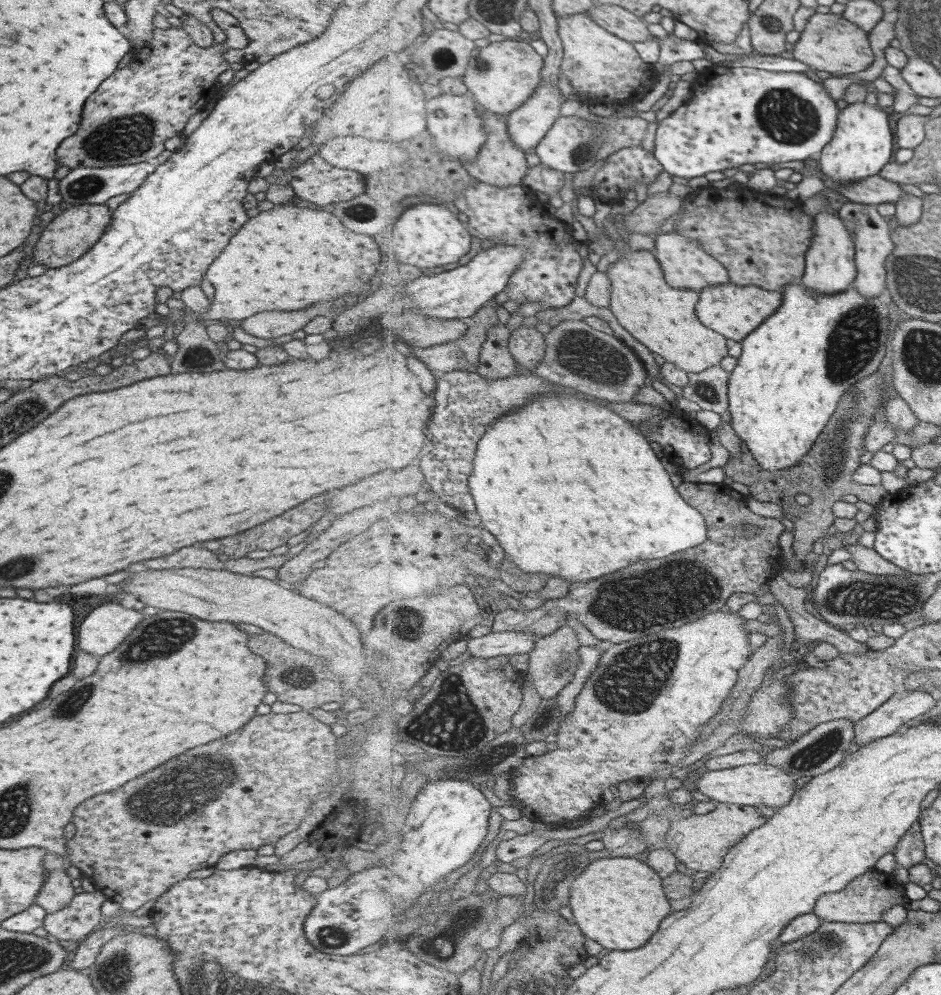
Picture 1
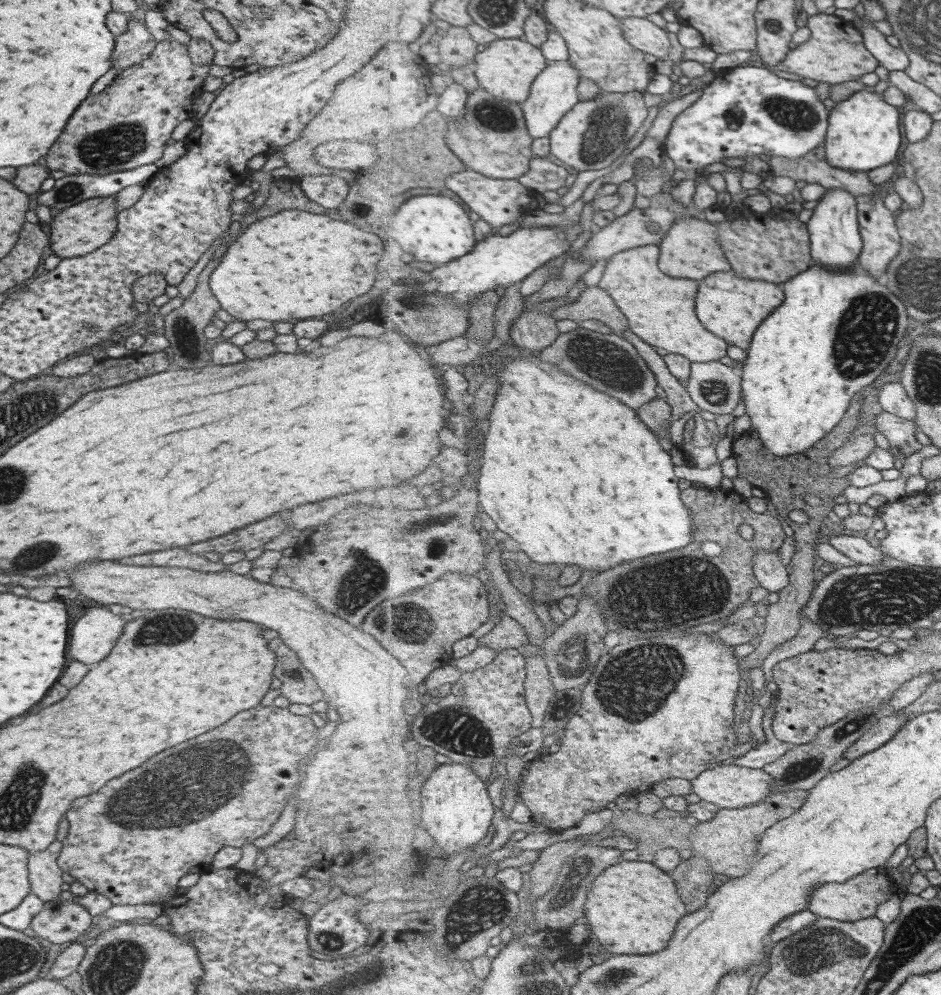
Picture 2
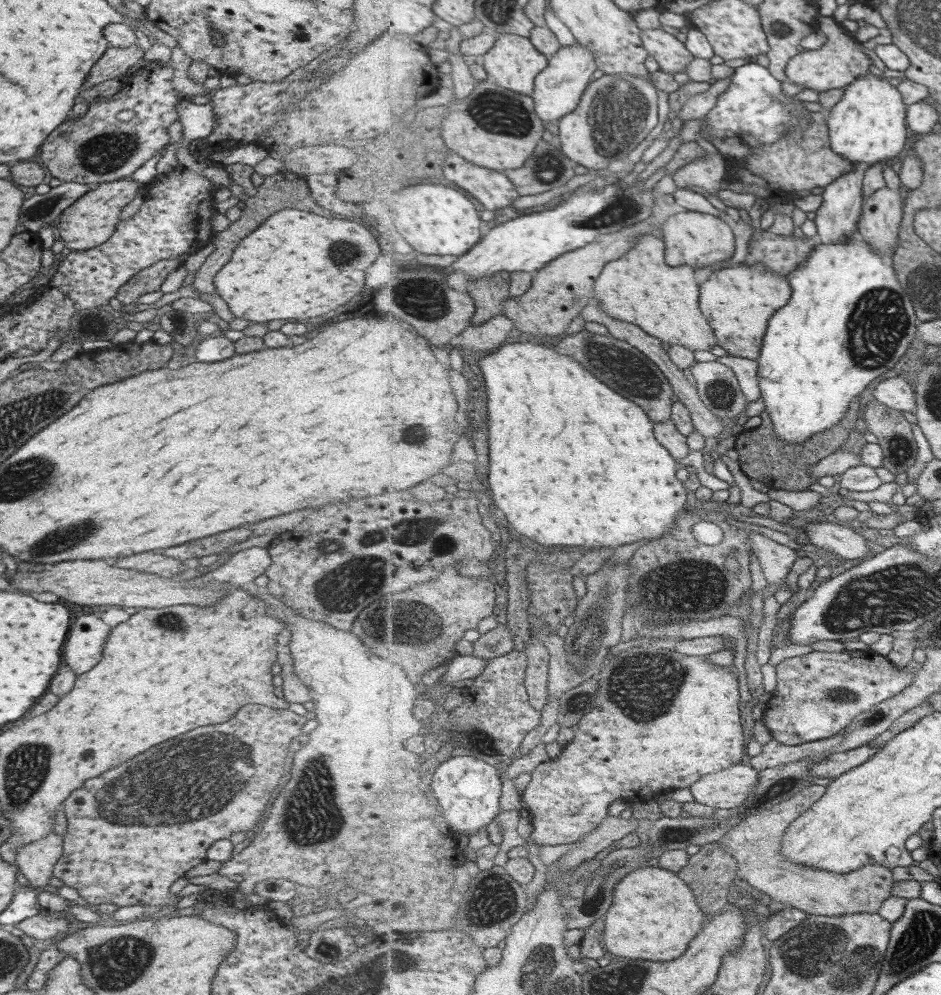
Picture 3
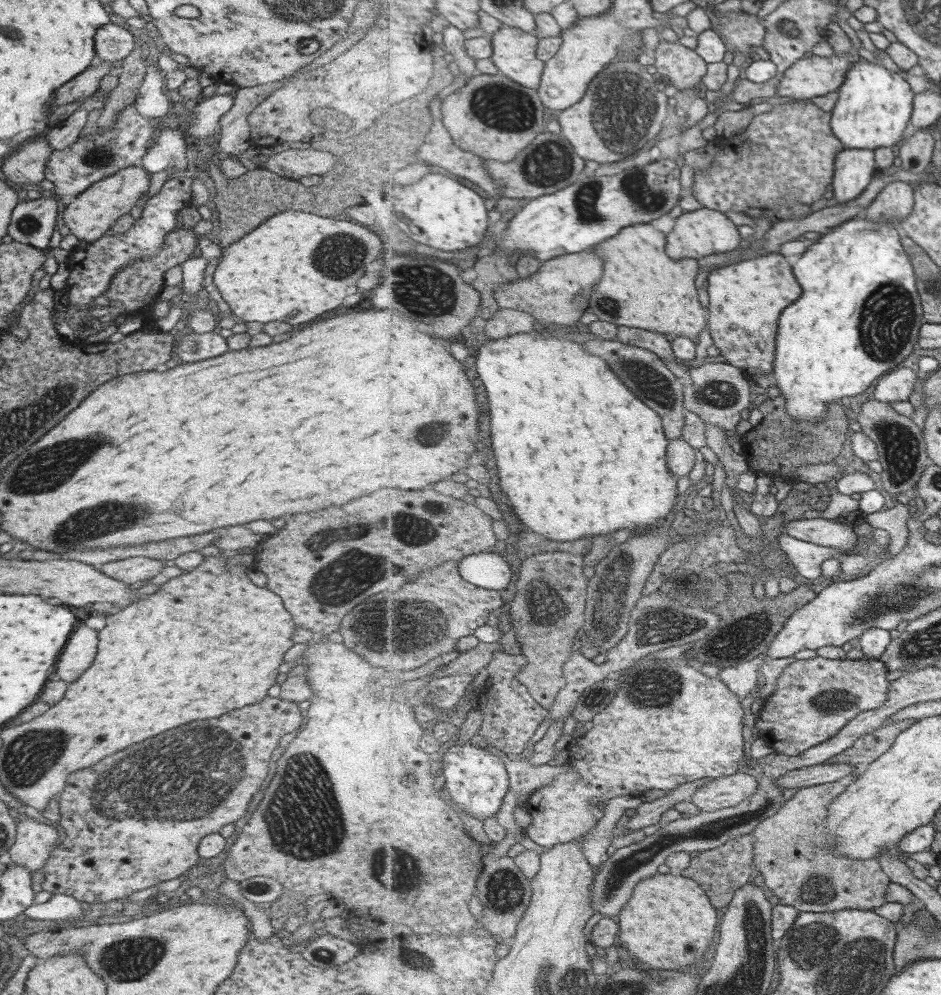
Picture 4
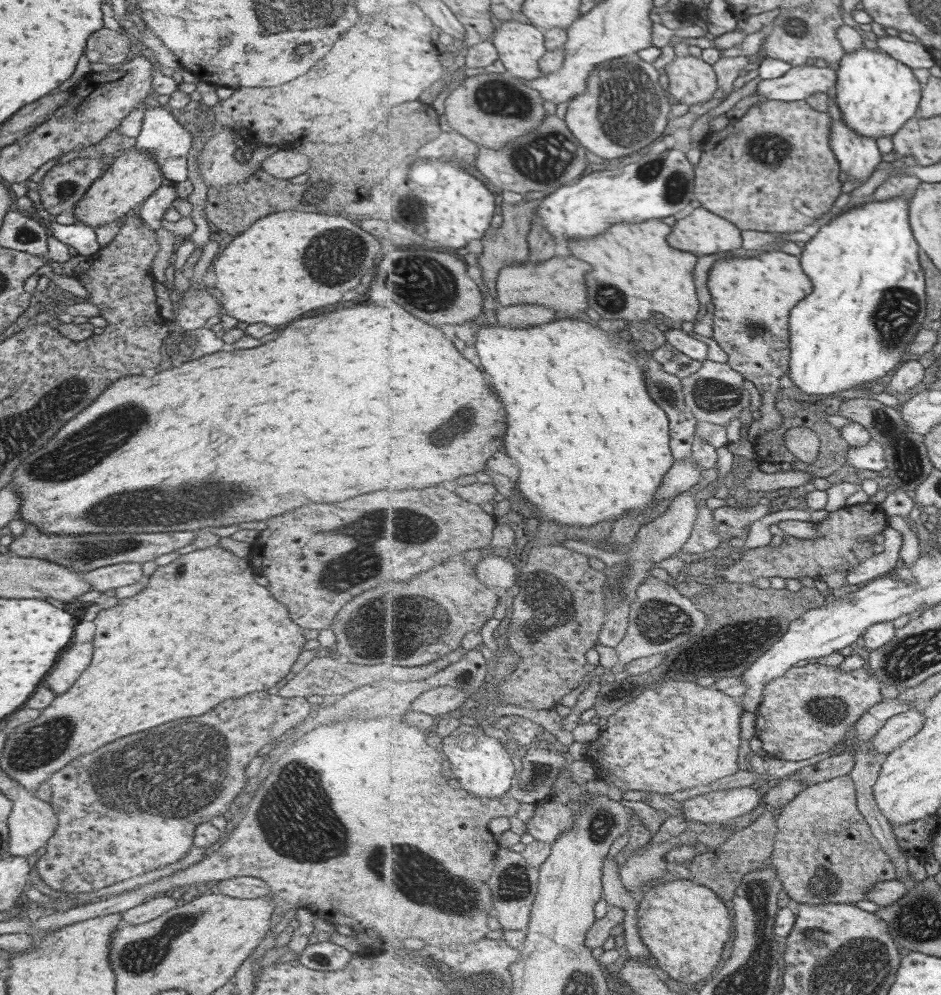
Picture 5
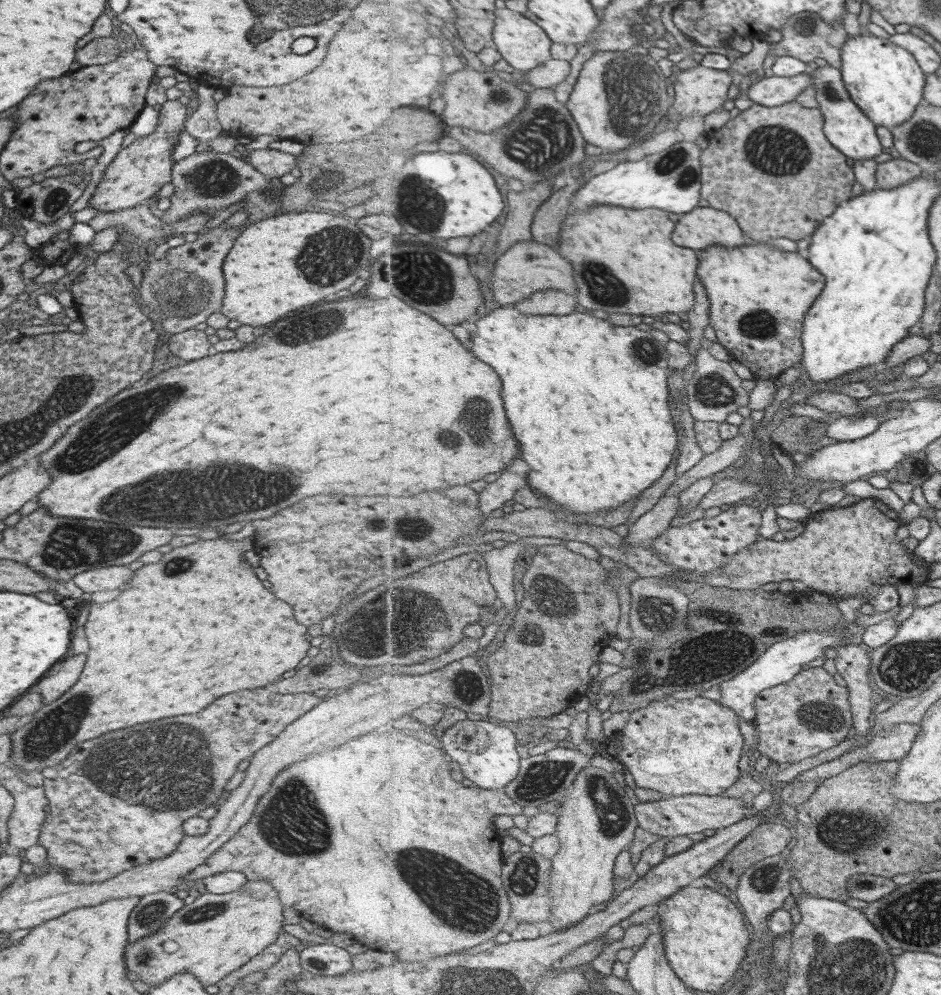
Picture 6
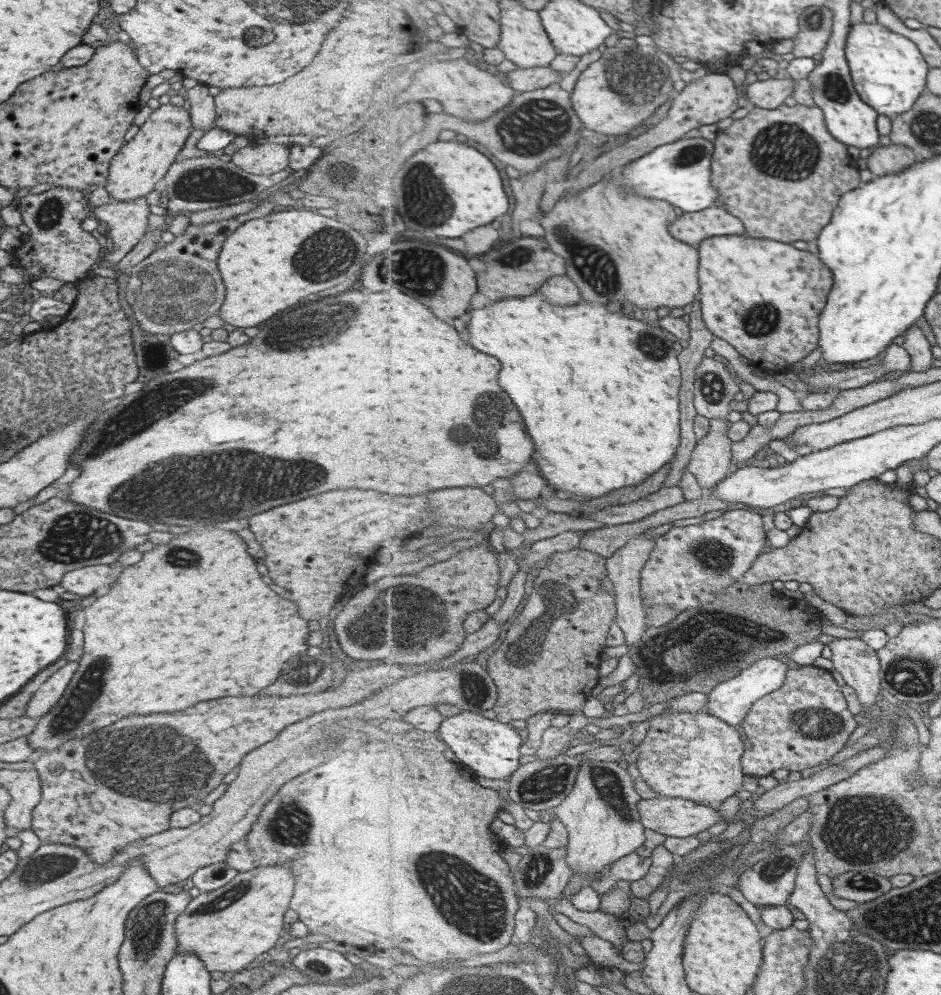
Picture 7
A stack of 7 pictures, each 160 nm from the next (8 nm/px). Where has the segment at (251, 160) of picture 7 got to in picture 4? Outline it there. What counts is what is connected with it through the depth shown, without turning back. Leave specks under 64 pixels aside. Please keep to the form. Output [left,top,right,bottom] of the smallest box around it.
[262,148,333,180]

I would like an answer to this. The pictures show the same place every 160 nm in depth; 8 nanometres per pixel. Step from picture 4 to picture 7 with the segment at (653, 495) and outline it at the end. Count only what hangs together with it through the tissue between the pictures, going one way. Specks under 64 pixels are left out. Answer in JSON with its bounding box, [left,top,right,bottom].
[469,292,684,499]

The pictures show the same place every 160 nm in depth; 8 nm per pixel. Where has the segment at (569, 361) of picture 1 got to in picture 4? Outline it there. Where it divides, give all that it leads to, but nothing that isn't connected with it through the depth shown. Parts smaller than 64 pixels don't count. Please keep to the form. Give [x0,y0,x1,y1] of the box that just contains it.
[583,338,686,439]

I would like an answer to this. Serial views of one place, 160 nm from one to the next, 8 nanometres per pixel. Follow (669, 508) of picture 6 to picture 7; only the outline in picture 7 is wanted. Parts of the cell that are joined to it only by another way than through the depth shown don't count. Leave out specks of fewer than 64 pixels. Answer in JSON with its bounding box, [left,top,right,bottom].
[606,535,656,649]

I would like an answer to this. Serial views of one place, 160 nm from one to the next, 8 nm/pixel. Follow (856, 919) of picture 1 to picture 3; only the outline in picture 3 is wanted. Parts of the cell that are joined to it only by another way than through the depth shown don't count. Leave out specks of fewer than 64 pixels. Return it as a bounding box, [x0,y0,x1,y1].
[717,785,894,915]

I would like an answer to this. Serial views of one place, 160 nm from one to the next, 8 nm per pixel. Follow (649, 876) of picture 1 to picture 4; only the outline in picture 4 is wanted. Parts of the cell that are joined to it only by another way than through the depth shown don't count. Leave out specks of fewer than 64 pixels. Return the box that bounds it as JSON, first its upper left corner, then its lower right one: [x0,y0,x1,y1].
[619,871,717,970]

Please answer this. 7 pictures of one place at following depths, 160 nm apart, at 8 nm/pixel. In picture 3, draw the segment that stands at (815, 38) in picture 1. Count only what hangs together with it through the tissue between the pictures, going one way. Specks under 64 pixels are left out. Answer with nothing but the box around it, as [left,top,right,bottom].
[785,15,871,92]

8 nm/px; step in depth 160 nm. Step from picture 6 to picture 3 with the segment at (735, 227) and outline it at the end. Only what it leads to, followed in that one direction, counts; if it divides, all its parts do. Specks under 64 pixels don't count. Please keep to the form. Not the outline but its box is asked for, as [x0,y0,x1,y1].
[662,210,735,270]

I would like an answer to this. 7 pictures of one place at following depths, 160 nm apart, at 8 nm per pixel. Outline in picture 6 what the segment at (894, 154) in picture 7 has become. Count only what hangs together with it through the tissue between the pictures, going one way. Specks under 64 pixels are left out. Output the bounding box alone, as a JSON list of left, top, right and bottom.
[878,157,923,189]

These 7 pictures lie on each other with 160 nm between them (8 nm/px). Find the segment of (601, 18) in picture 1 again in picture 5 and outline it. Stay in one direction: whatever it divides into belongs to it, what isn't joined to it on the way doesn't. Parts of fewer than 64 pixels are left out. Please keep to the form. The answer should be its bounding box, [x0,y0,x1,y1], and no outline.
[664,55,720,104]

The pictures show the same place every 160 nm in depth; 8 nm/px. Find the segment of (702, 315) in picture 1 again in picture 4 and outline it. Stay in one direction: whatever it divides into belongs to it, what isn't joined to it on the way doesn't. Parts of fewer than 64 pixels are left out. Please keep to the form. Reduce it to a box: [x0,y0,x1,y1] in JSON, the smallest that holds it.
[708,253,804,375]

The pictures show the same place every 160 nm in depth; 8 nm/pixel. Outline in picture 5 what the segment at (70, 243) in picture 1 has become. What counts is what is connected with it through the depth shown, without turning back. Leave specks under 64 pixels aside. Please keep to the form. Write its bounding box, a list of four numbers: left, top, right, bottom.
[69,146,165,228]

